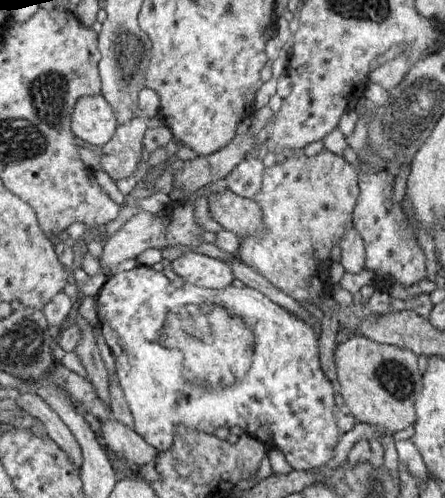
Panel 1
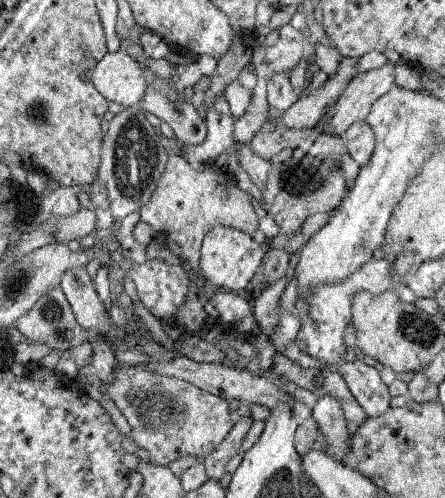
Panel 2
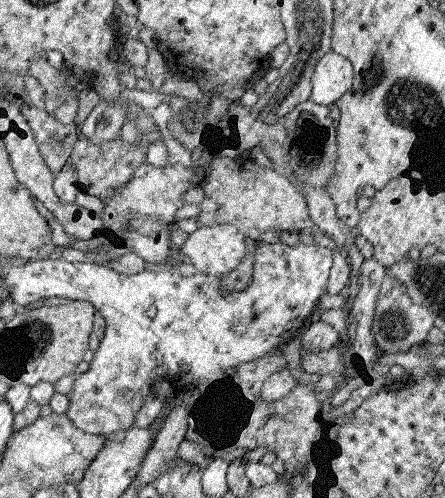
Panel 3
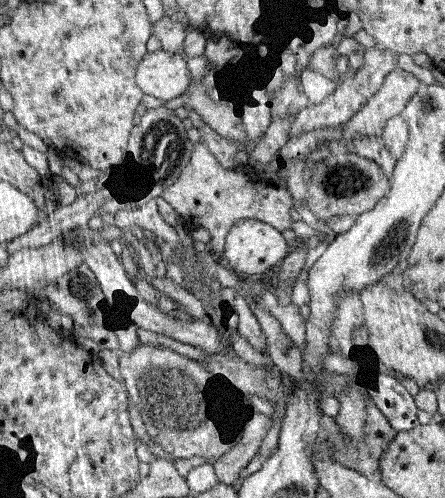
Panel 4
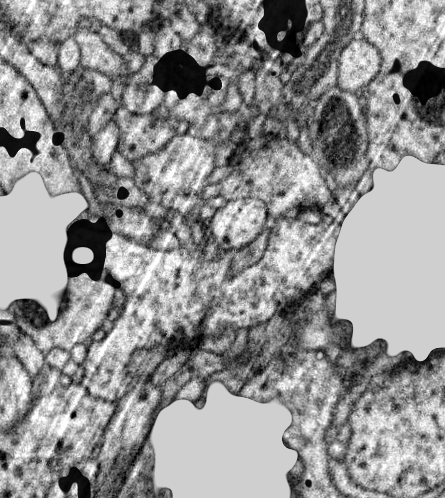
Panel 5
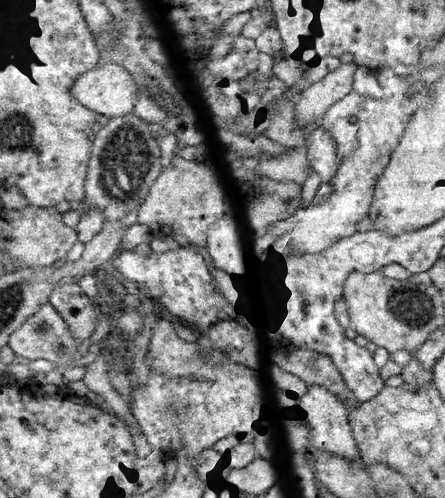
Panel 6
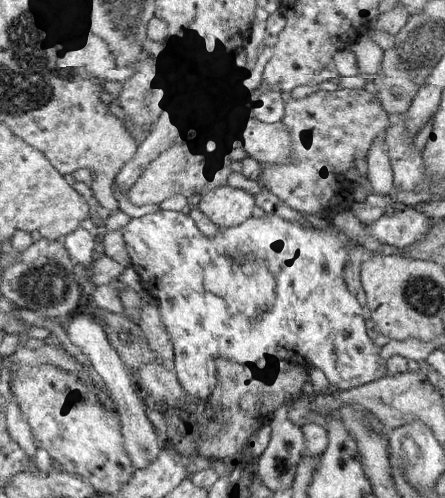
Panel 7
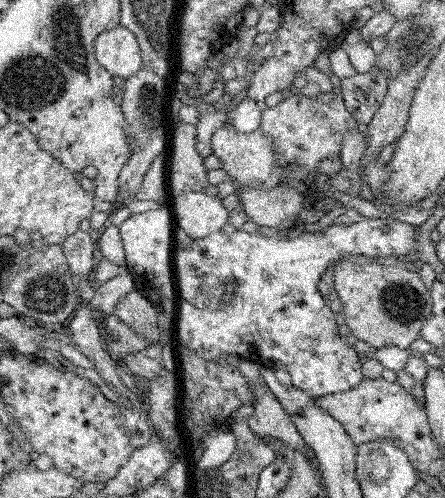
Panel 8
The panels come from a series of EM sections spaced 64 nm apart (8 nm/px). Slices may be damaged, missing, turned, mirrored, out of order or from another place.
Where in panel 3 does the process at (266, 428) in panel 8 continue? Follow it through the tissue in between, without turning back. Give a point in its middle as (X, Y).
(164, 449)

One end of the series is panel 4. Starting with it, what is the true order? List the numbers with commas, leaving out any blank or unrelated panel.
4, 2, 6, 5, 3, 8, 7, 1

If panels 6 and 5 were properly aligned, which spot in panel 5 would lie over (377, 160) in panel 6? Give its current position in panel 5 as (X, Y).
(77, 162)

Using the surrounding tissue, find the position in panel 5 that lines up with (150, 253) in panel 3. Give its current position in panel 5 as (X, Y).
(183, 228)

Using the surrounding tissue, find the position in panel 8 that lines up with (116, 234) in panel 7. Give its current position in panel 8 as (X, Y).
(113, 233)

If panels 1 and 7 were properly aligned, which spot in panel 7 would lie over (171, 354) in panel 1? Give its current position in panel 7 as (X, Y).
(209, 300)

